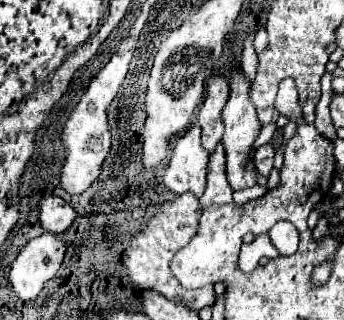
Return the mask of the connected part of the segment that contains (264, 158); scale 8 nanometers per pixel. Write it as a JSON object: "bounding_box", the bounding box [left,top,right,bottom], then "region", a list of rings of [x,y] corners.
{"bounding_box":[253,143,275,177],"region":[[[267,143],[267,145],[263,145],[263,147],[259,147],[259,149],[255,151],[253,163],[255,163],[255,169],[257,169],[259,175],[269,177],[271,169],[273,169],[273,155],[275,155],[275,153],[273,153],[271,143]]]}

